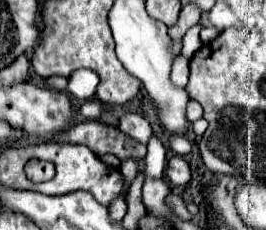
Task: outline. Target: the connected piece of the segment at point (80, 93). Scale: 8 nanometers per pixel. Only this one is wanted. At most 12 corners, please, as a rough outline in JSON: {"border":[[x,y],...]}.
{"border":[[81,68],[69,76],[67,92],[89,100],[99,76]]}

